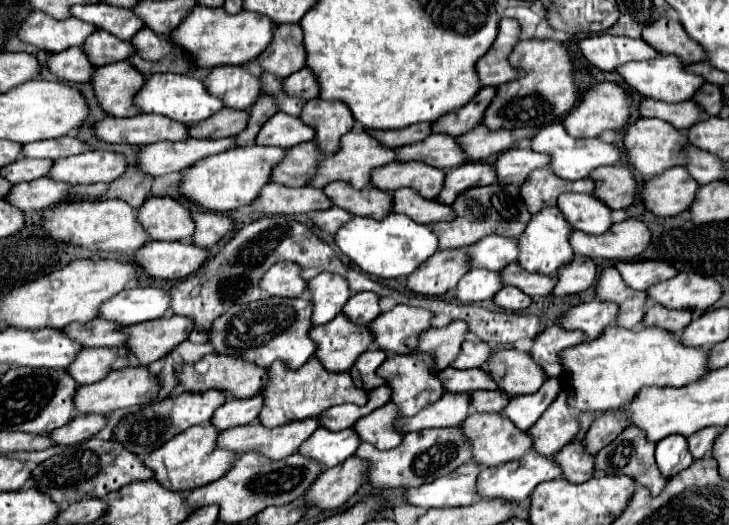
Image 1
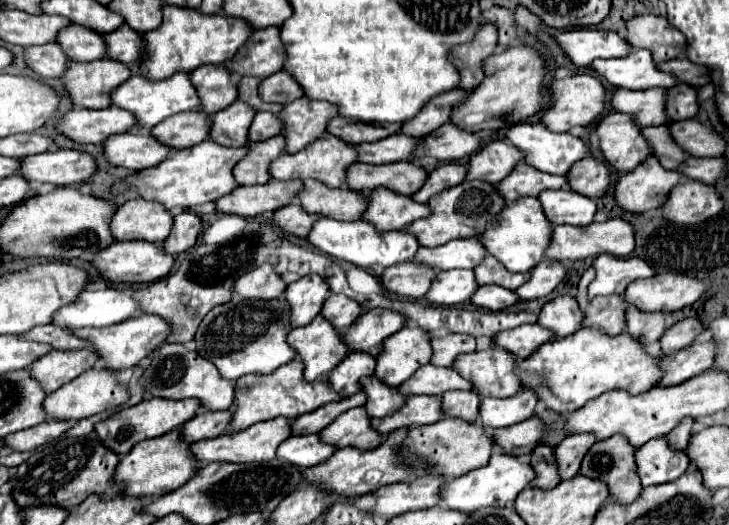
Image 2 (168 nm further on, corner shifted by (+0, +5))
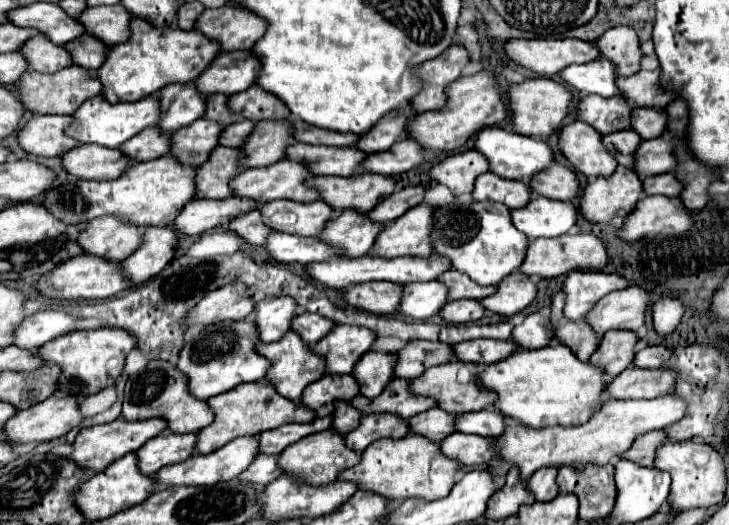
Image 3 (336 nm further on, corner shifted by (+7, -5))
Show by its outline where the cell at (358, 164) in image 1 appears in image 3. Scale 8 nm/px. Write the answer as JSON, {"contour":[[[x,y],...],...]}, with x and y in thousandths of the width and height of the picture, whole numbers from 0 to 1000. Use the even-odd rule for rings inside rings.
{"contour":[[[385,305],[374,316],[361,316],[361,320],[339,320],[325,339],[320,339],[320,373],[325,377],[347,377],[350,385],[372,385],[372,381],[405,381],[405,385],[429,385],[438,377],[435,362],[418,354],[418,339],[424,339],[427,328],[421,316],[413,309],[402,305]]]}

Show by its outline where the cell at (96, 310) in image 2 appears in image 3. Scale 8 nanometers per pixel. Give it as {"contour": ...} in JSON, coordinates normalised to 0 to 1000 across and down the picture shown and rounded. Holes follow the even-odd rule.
{"contour":[[[78,590],[51,594],[45,602],[37,602],[34,613],[29,613],[29,621],[18,632],[18,655],[45,667],[103,625],[106,625],[106,606],[92,594],[78,594]]]}

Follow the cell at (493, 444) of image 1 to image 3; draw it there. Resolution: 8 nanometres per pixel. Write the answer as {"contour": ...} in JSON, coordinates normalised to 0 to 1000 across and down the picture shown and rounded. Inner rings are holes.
{"contour":[[[558,827],[547,838],[528,834],[512,842],[512,850],[498,857],[495,880],[490,888],[481,888],[479,895],[468,895],[462,910],[487,918],[492,933],[514,937],[534,956],[550,956],[558,949],[580,949],[588,956],[616,941],[619,926],[624,922],[627,891],[630,884],[624,876],[616,876],[605,865],[599,842],[591,842],[580,830]]]}

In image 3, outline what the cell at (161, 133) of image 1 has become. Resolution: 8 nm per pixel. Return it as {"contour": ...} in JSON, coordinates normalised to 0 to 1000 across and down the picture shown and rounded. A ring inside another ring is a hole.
{"contour":[[[45,221],[23,255],[26,278],[48,297],[81,297],[106,278],[106,267],[89,255],[97,221]]]}

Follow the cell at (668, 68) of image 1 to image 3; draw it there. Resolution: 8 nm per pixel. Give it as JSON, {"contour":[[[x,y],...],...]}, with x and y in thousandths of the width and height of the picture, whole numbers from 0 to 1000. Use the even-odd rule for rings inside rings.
{"contour":[[[822,110],[808,122],[778,126],[775,133],[770,133],[767,149],[794,175],[822,179],[827,187],[849,179],[844,164],[844,126],[833,110]]]}

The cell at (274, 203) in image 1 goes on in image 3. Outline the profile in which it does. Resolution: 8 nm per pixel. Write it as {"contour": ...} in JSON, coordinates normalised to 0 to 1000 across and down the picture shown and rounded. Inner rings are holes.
{"contour":[[[306,377],[306,381],[265,381],[240,415],[237,434],[257,450],[276,450],[292,434],[309,430],[314,419],[333,411],[342,400],[358,396],[342,377]]]}

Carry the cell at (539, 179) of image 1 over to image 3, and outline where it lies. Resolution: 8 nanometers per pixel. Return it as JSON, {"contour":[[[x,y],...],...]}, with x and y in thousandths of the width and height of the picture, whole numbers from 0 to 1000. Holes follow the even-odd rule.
{"contour":[[[665,328],[654,339],[649,358],[649,381],[687,385],[698,396],[720,392],[728,381],[728,362],[720,347],[693,343],[676,328]]]}

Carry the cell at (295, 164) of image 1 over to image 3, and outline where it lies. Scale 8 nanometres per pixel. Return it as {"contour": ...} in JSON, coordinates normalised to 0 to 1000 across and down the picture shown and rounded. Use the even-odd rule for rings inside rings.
{"contour":[[[295,278],[292,293],[287,297],[287,309],[278,309],[270,320],[270,377],[314,377],[317,373],[314,343],[331,328],[325,312],[328,301],[331,301],[331,290],[325,282]]]}

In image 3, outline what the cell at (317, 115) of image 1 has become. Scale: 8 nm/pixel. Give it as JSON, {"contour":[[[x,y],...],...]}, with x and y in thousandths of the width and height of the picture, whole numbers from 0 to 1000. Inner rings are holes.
{"contour":[[[385,229],[385,232],[355,232],[347,244],[347,255],[342,255],[342,263],[336,267],[336,278],[331,278],[328,286],[336,286],[336,301],[331,301],[331,324],[336,320],[347,320],[347,316],[372,316],[377,309],[383,309],[385,301],[391,301],[391,282],[402,270],[402,255],[399,255],[399,229]]]}

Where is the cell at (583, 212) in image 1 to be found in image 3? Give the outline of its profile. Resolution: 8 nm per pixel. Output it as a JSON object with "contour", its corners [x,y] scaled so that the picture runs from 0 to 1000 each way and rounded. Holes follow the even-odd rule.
{"contour":[[[734,373],[723,392],[701,400],[701,419],[726,457],[761,453],[789,427],[791,396],[783,385]]]}

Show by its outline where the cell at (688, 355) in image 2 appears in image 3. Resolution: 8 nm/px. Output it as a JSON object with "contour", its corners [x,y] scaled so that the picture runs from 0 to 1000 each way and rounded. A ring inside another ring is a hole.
{"contour":[[[863,701],[830,731],[830,754],[844,762],[904,758],[918,750],[923,731],[926,731],[926,712],[912,701],[904,705]]]}

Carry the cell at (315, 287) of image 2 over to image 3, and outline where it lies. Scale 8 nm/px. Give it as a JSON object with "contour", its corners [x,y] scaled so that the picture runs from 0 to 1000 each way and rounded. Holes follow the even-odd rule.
{"contour":[[[396,564],[364,568],[350,579],[347,617],[353,621],[353,640],[358,651],[377,651],[399,629],[399,606],[405,602],[407,575]]]}

